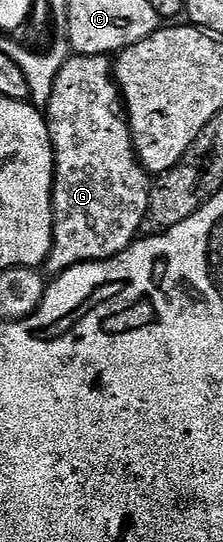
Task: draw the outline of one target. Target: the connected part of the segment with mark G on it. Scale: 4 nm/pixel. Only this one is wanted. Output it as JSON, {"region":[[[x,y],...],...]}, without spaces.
{"region":[[[71,54],[56,73],[54,92],[44,105],[44,114],[54,146],[54,244],[46,267],[55,275],[81,263],[110,259],[129,247],[142,230],[152,179],[134,152],[122,93],[107,56]]]}

